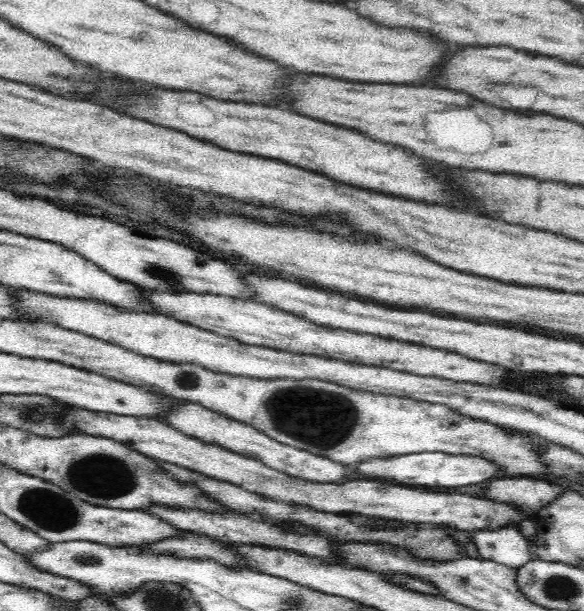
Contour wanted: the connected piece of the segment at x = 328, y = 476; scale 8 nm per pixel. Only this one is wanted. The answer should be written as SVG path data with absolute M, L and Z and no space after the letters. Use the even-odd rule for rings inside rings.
M182 401L180 405L182 406L178 406L176 410L170 410L170 414L163 418L167 418L166 423L168 425L176 428L176 430L184 433L186 436L199 439L207 444L220 445L220 447L240 453L242 456L259 460L262 464L297 479L320 484L340 484L348 481L345 478L348 468L344 464L334 462L323 456L316 456L308 451L279 444L258 430L255 430L254 427L228 417L220 416L216 412L200 407L200 404Z

